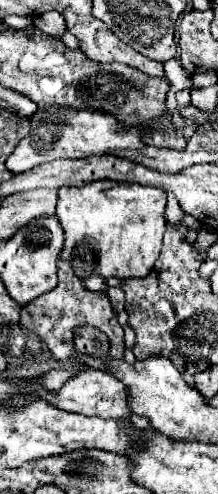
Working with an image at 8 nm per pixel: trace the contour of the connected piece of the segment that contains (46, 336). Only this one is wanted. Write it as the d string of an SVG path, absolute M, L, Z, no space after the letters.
M59 262L57 264L57 274L59 274L59 284L53 290L49 290L47 294L31 300L29 304L25 304L21 308L21 326L35 332L49 346L53 358L61 360L61 362L69 362L69 360L73 360L73 356L75 358L79 356L75 352L75 342L73 342L75 340L75 330L73 328L79 328L79 326L99 328L109 338L107 354L113 360L121 360L123 352L125 352L123 328L117 322L117 314L113 312L109 296L105 292L87 290L85 284L79 278L75 278L69 264Z

